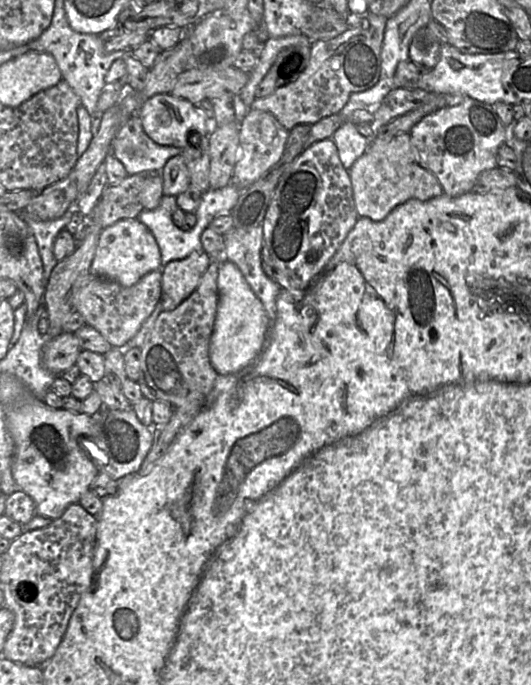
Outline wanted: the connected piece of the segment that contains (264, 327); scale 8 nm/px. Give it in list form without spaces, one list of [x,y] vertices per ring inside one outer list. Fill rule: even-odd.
[[[225,260],[218,264],[217,288],[218,303],[209,340],[209,359],[218,374],[231,375],[248,366],[259,355],[269,331],[269,318],[263,304],[233,262]]]

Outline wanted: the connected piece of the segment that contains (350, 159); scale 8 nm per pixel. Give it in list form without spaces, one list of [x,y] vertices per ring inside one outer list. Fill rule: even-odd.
[[[348,121],[344,122],[331,138],[337,147],[339,159],[345,169],[351,168],[370,143],[370,139],[361,135],[356,125]]]

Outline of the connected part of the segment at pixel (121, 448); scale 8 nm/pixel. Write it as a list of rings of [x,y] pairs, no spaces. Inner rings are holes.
[[[102,406],[102,410],[100,410],[99,413],[100,413],[100,422],[102,423],[102,433],[101,433],[100,436],[98,436],[98,437],[95,438],[95,439],[92,439],[92,440],[83,439],[83,440],[81,440],[81,445],[82,445],[82,447],[86,450],[86,452],[88,453],[88,455],[89,455],[89,456],[91,457],[91,459],[93,460],[93,463],[96,465],[96,467],[97,467],[98,470],[99,470],[99,473],[105,473],[105,474],[109,475],[111,478],[113,478],[114,480],[116,480],[116,479],[122,479],[122,478],[124,478],[124,477],[126,477],[126,476],[132,475],[132,474],[134,474],[134,473],[137,473],[137,472],[141,469],[141,467],[142,467],[142,465],[143,465],[143,462],[145,461],[145,458],[147,457],[147,455],[148,455],[148,453],[149,453],[149,451],[150,451],[150,449],[151,449],[151,447],[152,447],[152,443],[153,443],[153,430],[152,430],[152,428],[143,425],[143,424],[139,421],[139,419],[138,419],[138,417],[137,417],[136,413],[134,412],[134,410],[133,410],[132,408],[125,409],[125,410],[118,410],[118,409],[108,408],[107,406]],[[90,446],[92,446],[91,448],[92,448],[94,451],[97,451],[97,450],[104,451],[104,452],[102,452],[103,455],[102,455],[102,456],[99,456],[99,460],[94,457],[95,454],[91,453],[91,448],[90,448]]]

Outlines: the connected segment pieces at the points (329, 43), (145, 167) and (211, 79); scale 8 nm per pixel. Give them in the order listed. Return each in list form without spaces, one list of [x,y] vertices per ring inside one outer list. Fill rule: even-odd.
[[[367,11],[356,26],[351,26],[337,37],[313,41],[309,62],[300,76],[273,93],[256,98],[249,109],[272,114],[289,131],[299,124],[313,125],[322,118],[341,112],[352,93],[368,90],[377,83],[388,19]]]
[[[133,114],[117,132],[111,151],[124,165],[128,175],[133,175],[160,173],[166,162],[181,154],[182,149],[155,143],[145,133],[138,114]]]
[[[235,66],[221,70],[188,69],[182,72],[171,90],[171,94],[197,104],[203,99],[212,99],[213,93],[229,91],[238,94],[249,79],[249,71]]]

